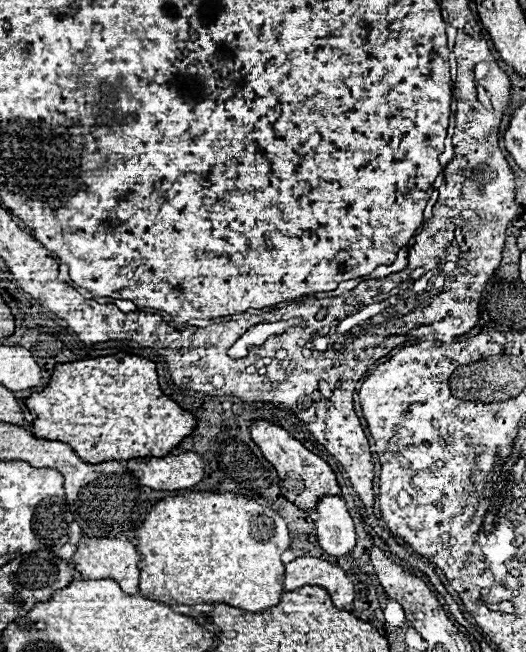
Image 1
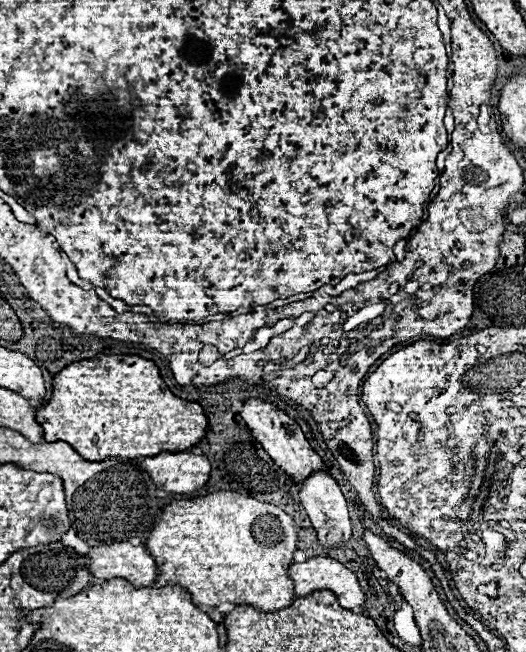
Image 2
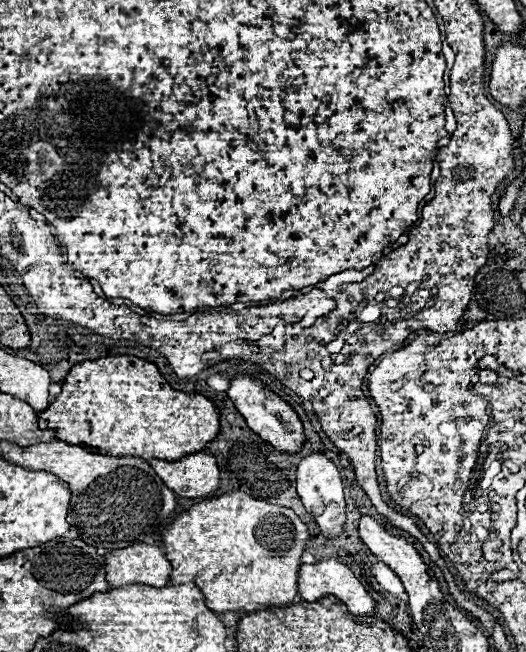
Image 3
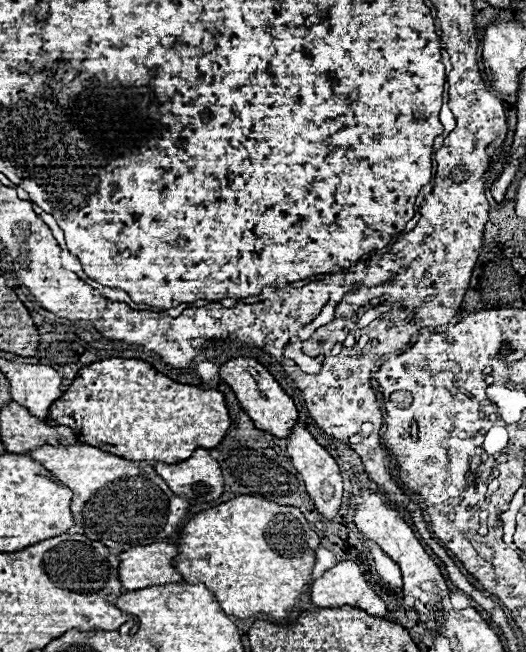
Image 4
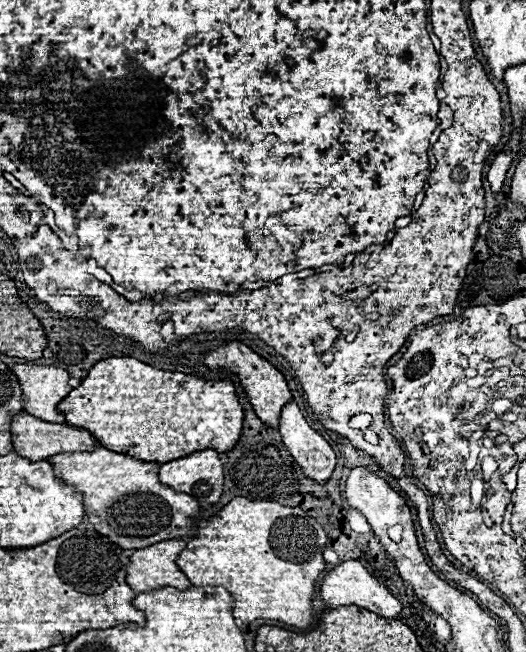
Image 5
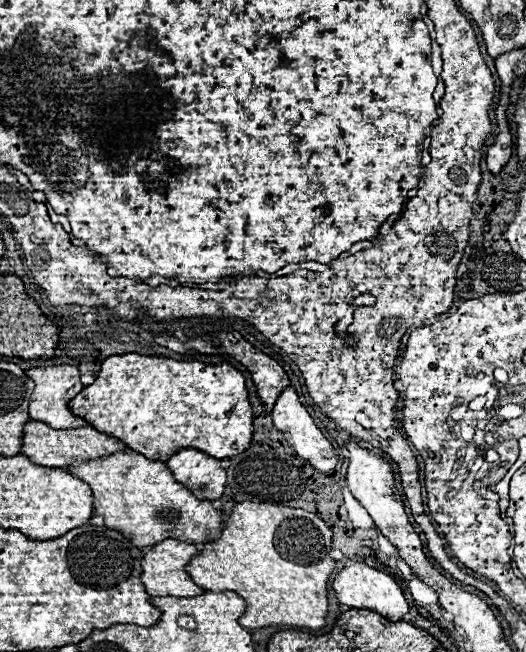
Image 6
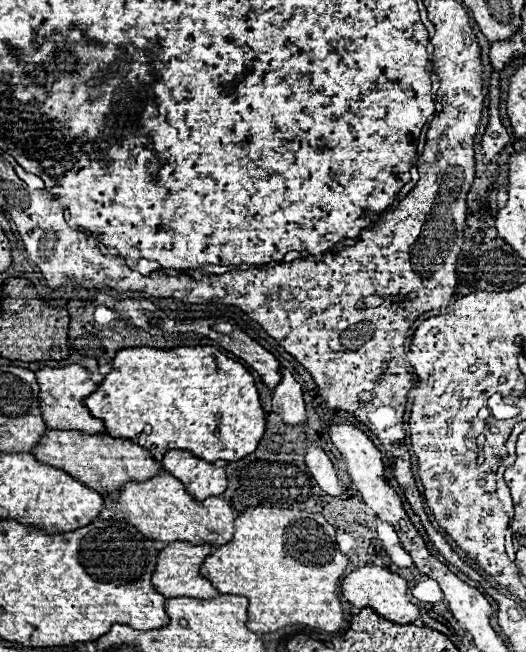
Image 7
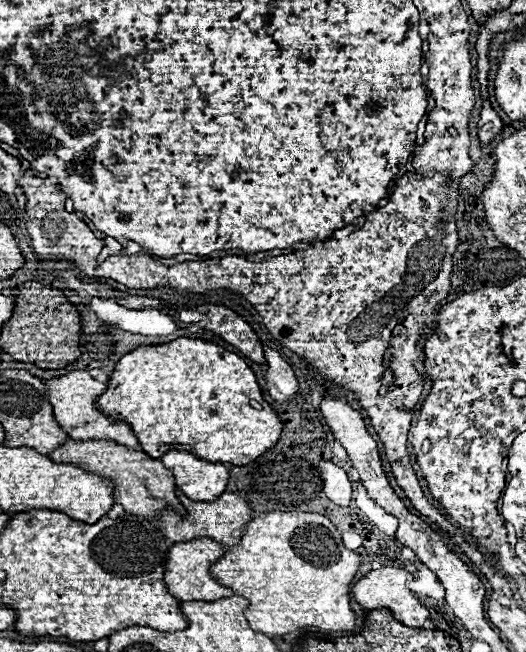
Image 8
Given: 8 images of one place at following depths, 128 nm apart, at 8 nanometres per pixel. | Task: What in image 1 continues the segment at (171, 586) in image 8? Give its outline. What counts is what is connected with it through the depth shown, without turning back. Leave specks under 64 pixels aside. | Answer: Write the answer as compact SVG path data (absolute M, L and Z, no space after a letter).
M86 534L80 536L80 542L76 544L76 552L70 560L70 564L74 566L74 570L80 578L92 578L92 580L112 578L118 582L118 586L126 594L138 592L138 578L140 578L138 562L140 562L140 554L132 542L118 540L118 538L92 538Z

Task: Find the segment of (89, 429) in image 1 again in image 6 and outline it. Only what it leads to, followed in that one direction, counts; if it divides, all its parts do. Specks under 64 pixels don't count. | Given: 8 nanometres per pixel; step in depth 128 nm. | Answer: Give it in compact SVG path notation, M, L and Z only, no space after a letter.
M140 354L110 356L102 362L96 380L74 396L68 408L98 432L104 432L126 444L130 450L158 462L166 462L184 448L204 450L210 456L224 460L246 450L252 436L252 408L248 402L246 382L244 376L228 362L206 366L202 362L178 362Z

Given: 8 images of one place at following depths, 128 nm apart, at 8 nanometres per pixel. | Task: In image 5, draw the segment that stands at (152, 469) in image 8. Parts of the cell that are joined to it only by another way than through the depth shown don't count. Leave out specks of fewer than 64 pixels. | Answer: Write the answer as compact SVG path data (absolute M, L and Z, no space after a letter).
M20 412L12 418L10 424L10 432L12 432L12 444L14 444L14 452L30 458L30 460L46 460L54 454L66 454L66 452L88 452L98 448L100 444L94 440L94 436L82 428L72 428L66 424L52 424L52 422L42 422L26 412Z

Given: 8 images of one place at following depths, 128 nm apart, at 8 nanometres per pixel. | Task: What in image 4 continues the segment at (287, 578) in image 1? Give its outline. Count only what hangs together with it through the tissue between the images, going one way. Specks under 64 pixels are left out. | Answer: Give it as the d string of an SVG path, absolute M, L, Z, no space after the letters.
M344 560L328 568L314 578L308 588L310 600L320 608L354 606L376 618L386 616L386 602L374 594L360 574L358 564L352 560Z

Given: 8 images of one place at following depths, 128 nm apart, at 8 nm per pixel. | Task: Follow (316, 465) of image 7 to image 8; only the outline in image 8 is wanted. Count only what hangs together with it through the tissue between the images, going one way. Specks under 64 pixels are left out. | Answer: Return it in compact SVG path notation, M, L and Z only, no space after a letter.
M320 460L318 470L324 480L326 496L338 506L348 506L350 498L352 498L352 484L348 480L348 474L340 466L336 466L328 460Z

